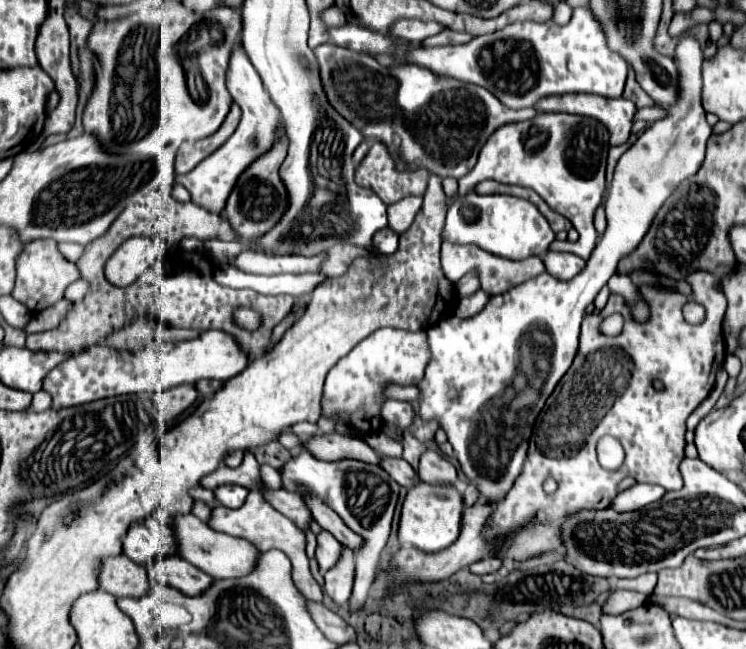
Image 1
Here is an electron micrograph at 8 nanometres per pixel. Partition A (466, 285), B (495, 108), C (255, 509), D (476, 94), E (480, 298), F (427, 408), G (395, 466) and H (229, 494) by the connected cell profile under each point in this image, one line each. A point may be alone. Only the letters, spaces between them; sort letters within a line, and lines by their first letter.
A
B D
C
E
F
G
H

